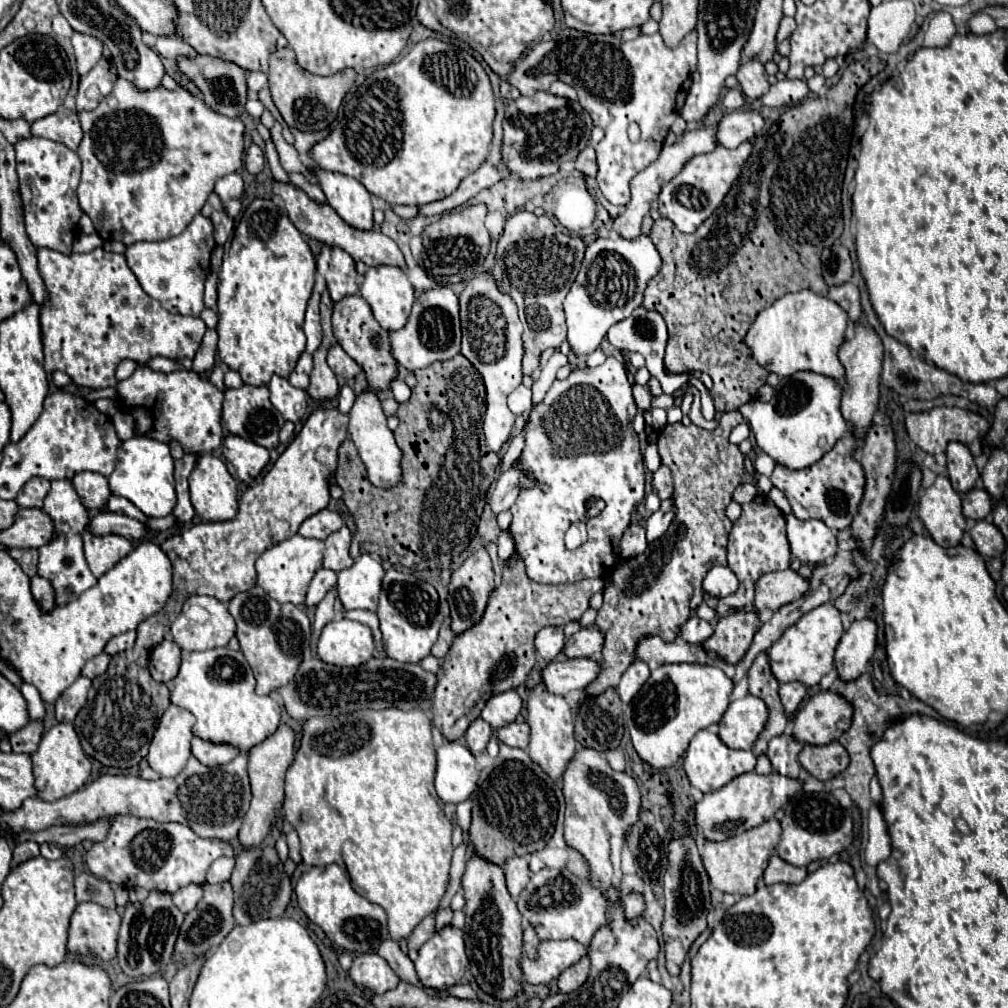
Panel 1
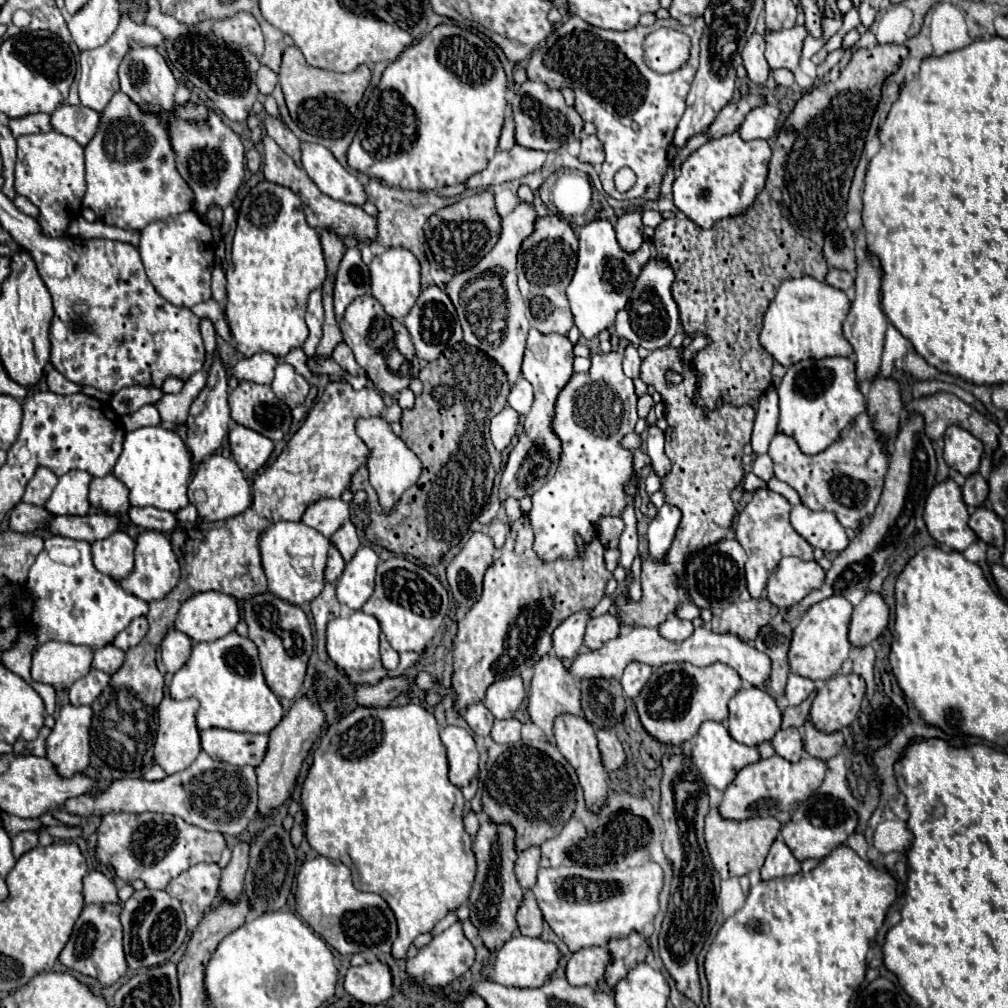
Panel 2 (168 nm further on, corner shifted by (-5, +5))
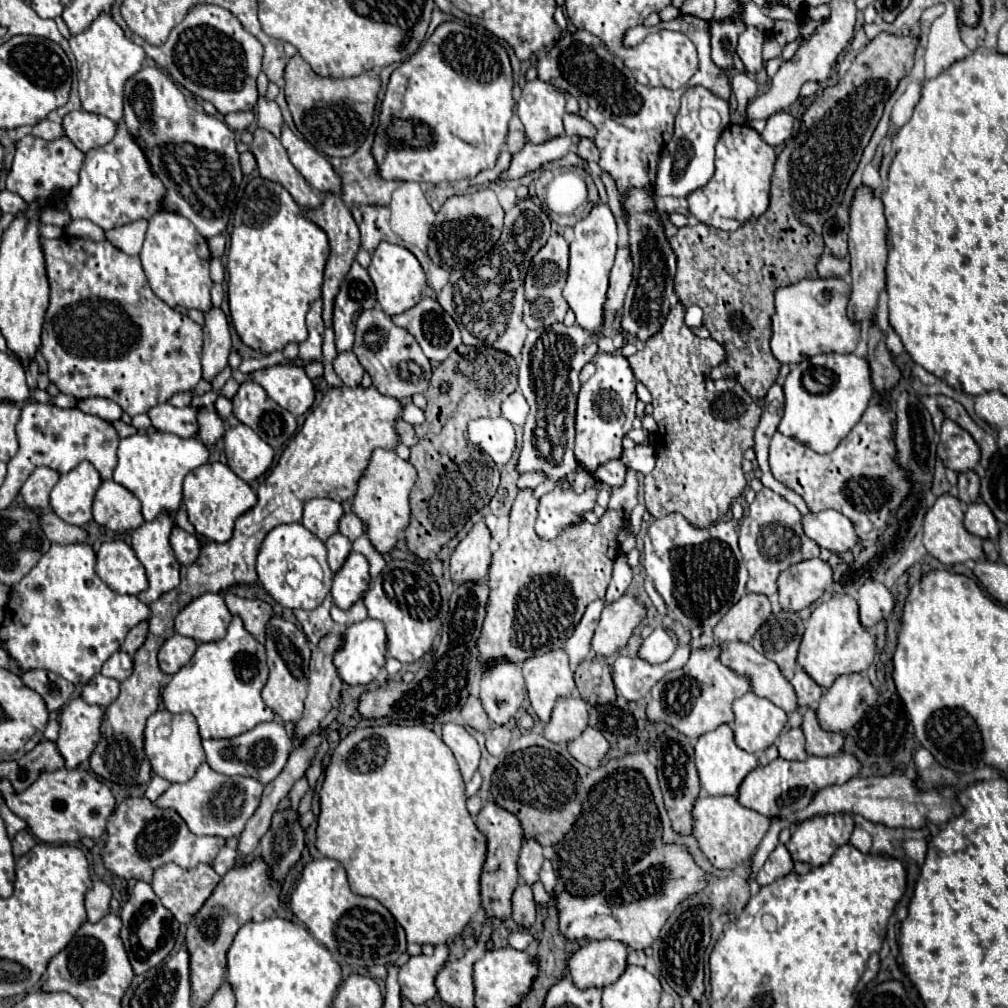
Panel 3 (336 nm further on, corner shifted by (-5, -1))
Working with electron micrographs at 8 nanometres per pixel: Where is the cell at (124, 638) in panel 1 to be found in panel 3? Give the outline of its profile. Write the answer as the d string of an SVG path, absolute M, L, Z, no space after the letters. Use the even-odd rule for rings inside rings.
M142 621L142 623L138 623L138 625L136 625L128 635L126 635L126 641L122 643L120 649L126 651L128 655L134 655L134 653L142 647L146 635L148 635L148 623Z

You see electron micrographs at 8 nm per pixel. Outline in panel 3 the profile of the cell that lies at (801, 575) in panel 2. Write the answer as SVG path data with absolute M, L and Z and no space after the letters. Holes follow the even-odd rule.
M820 559L800 561L778 577L778 603L782 609L800 611L812 605L832 585L832 569Z

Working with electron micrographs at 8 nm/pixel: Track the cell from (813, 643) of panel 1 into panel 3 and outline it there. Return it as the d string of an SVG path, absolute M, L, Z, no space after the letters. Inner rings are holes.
M842 595L822 601L810 615L802 635L798 665L824 689L828 689L838 675L862 673L874 659L874 635L858 621L858 605L852 597Z

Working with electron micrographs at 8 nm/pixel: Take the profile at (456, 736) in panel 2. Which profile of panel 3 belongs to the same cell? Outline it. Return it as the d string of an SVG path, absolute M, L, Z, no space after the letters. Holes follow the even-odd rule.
M446 723L442 729L442 739L454 753L462 779L468 783L480 763L480 747L476 739L458 723Z

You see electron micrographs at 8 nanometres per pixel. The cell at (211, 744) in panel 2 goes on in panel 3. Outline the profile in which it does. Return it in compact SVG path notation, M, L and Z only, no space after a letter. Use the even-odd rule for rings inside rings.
M260 723L252 731L246 731L232 739L206 739L202 741L206 751L206 763L224 775L248 775L258 779L262 785L270 783L286 765L292 751L292 741L286 735L282 723Z

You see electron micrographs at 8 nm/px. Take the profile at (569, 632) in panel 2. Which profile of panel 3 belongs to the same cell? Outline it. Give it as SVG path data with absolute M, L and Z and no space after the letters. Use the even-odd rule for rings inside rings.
M602 599L592 601L586 607L586 613L582 615L580 623L576 625L572 637L564 643L564 651L570 657L570 667L572 669L576 669L590 655L590 641L592 641L592 635L594 635L596 625L598 625L602 607L604 607L604 601Z

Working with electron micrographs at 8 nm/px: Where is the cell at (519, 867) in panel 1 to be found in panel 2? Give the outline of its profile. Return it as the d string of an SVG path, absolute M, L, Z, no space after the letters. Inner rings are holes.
M530 847L530 849L518 853L516 877L518 877L518 881L520 881L524 891L530 889L536 883L538 863L540 863L540 847Z

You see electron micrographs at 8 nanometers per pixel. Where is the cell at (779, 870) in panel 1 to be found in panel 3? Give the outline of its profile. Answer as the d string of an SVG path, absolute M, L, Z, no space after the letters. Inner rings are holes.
M780 843L780 845L770 853L770 857L768 857L768 861L764 863L764 867L760 869L756 881L758 881L758 885L768 885L768 883L772 883L772 881L776 881L776 879L780 879L780 877L786 877L786 875L792 873L792 871L794 871L794 861L792 861L788 849Z

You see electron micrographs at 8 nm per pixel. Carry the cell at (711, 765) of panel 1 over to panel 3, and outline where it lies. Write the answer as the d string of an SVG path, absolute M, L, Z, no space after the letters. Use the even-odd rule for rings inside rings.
M720 725L714 731L700 735L696 743L696 767L698 767L702 789L708 795L736 795L742 779L754 767L758 767L758 759L734 743L732 729L728 725Z

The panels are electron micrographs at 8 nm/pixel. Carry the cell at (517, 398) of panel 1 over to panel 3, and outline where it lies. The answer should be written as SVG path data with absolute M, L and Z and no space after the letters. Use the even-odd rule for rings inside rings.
M514 391L504 403L502 403L502 415L512 425L524 425L528 415L528 403L524 401L524 395L520 391Z

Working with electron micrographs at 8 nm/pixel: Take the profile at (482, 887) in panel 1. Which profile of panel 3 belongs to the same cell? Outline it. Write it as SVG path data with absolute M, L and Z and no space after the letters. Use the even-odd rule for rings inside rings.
M486 803L486 807L476 817L476 825L480 833L484 833L488 843L486 861L484 861L482 879L480 879L482 911L488 919L504 921L512 915L512 893L516 891L516 885L518 885L516 861L522 845L522 827L520 827L520 821L510 811L504 811L496 803Z

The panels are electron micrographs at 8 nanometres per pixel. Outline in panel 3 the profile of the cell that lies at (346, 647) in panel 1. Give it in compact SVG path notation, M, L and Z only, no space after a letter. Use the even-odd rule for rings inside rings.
M364 619L360 623L352 623L342 633L342 643L334 653L334 665L338 669L338 675L348 685L368 685L374 681L384 667L386 657L386 633L384 625L376 619Z

